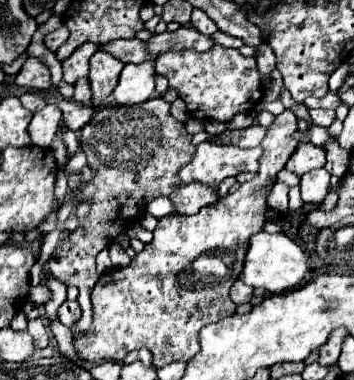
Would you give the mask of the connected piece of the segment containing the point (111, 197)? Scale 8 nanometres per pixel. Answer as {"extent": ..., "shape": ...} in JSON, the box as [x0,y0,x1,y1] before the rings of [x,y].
{"extent":[48,96,218,332],"shape":[[[162,96],[150,98],[130,108],[102,108],[80,130],[80,146],[88,158],[88,164],[96,170],[94,180],[84,186],[82,196],[90,196],[92,210],[90,216],[86,216],[86,220],[82,220],[82,224],[70,232],[68,244],[62,248],[58,246],[48,260],[48,268],[56,280],[62,284],[74,284],[80,290],[78,304],[82,308],[82,318],[72,330],[84,332],[92,324],[90,292],[98,282],[98,252],[112,244],[118,232],[128,230],[140,220],[142,214],[146,214],[146,204],[150,198],[168,196],[174,202],[178,214],[194,214],[202,206],[218,200],[218,194],[212,188],[206,188],[198,182],[178,188],[176,194],[170,192],[170,188],[174,188],[174,176],[178,174],[178,168],[192,160],[194,146],[190,146],[190,140],[192,136],[184,130],[184,124],[170,114],[170,104]]]}

